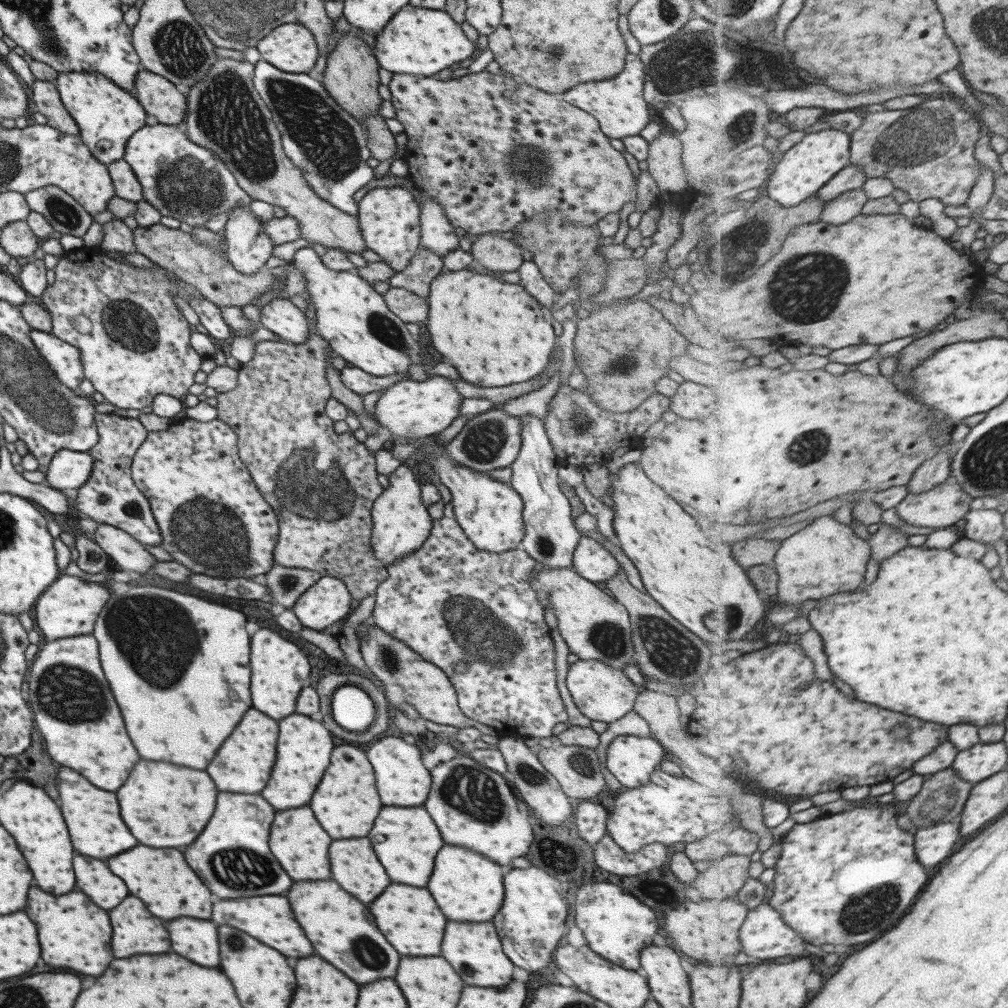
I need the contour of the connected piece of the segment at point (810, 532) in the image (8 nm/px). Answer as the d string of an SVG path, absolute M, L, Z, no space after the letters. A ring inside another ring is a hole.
M832 515L825 519L814 520L804 529L788 537L782 542L775 557L775 567L779 574L778 596L782 604L801 604L806 600L819 600L837 592L847 592L862 586L866 582L865 574L872 558L872 548L869 541L859 538L855 530L847 524L837 522Z

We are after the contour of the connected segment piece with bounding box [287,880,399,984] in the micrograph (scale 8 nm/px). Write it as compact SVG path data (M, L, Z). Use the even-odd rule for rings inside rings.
M333 880L295 882L287 890L287 900L317 956L333 964L333 968L341 970L347 978L357 984L367 984L379 978L395 976L399 954L379 934L367 906L343 892Z

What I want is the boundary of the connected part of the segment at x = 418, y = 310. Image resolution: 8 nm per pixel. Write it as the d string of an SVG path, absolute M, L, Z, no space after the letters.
M389 287L382 299L386 308L404 323L424 320L428 312L426 299L401 287Z

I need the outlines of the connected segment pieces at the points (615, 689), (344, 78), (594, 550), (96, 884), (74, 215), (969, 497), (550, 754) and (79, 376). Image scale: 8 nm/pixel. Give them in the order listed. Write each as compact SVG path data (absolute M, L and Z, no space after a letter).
M577 659L568 664L565 684L575 706L583 716L590 721L599 720L599 722L607 724L631 711L636 696L643 689L643 687L631 683L622 670L593 659Z
M353 32L343 33L337 46L329 51L326 56L325 69L319 76L319 82L322 83L331 96L331 100L349 116L355 117L361 124L367 116L379 116L378 109L382 100L377 93L378 65L374 58L373 51L367 47L367 44Z
M580 535L572 554L571 568L581 578L596 583L615 578L619 565L603 545Z
M87 856L73 858L75 872L75 888L93 900L103 910L115 908L125 896L125 884L107 870L101 860L93 860Z
M42 186L23 194L31 211L38 212L59 234L82 238L92 216L58 186Z
M951 476L927 492L910 492L896 509L896 514L915 527L939 530L957 524L972 510L974 496L955 480Z
M560 745L542 748L536 756L573 802L587 801L606 788L595 749Z
M30 329L29 338L56 379L69 390L75 391L84 379L79 351L50 332Z

